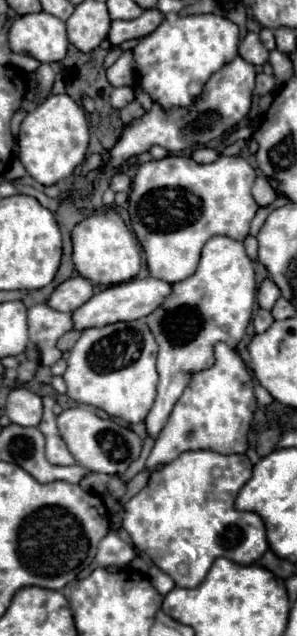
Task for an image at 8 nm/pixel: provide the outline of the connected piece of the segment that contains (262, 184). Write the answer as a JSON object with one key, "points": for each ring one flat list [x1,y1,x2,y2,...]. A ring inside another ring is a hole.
{"points":[[264,176,256,178,256,182,252,186,252,194,254,194,254,200,258,202,258,206,266,206,266,204,270,204,270,202,276,200,276,192,270,186,268,178,264,178]]}

